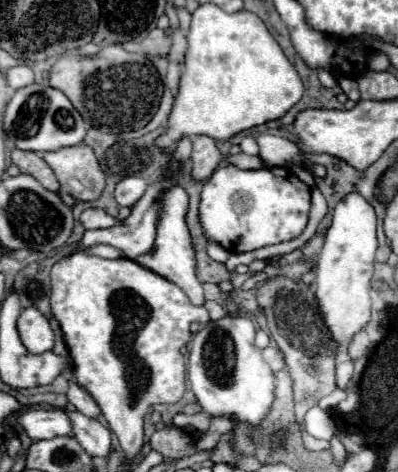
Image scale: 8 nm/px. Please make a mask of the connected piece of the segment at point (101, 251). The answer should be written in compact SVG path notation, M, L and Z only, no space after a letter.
M93 245L93 247L87 247L85 253L89 255L97 255L97 257L105 257L105 259L117 259L117 257L123 257L123 253L111 245Z

